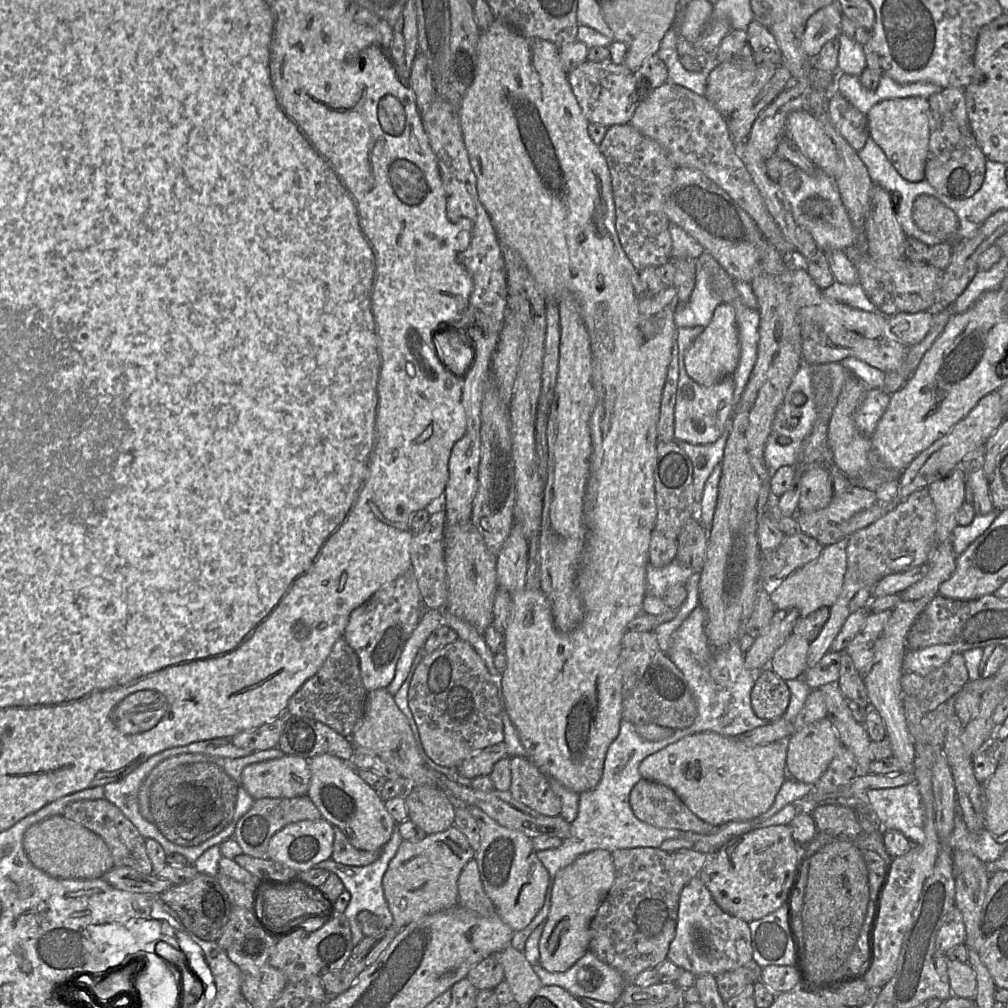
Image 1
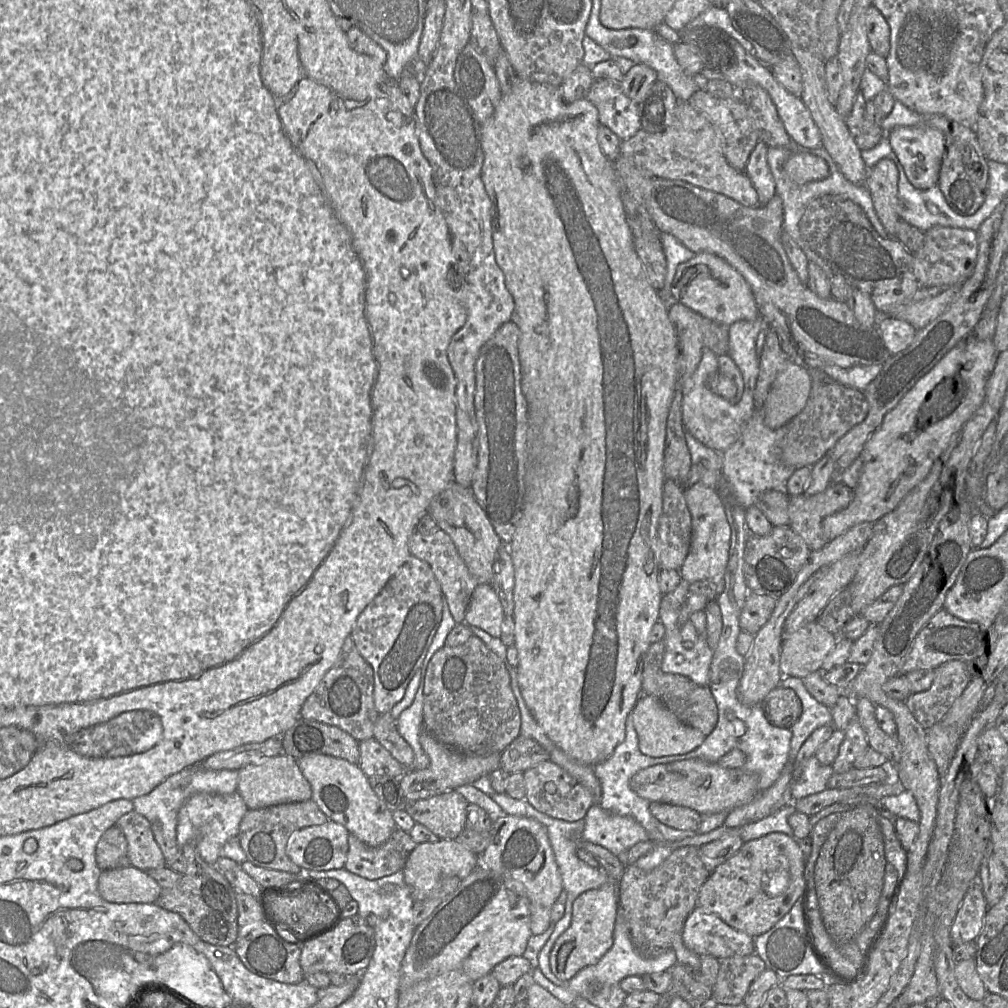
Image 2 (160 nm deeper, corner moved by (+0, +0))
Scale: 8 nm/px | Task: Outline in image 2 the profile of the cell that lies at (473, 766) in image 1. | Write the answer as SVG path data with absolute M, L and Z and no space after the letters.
M519 736L500 754L500 770L524 773L538 764L550 761L549 753L536 741Z

